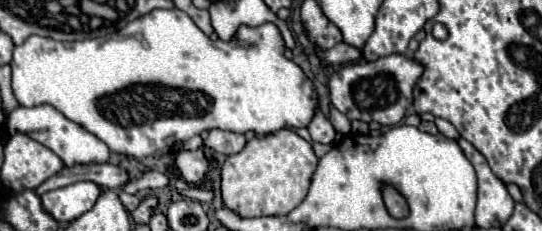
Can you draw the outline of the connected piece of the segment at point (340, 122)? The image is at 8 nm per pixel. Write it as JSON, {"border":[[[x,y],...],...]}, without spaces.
{"border":[[[330,103],[330,115],[329,119],[333,126],[335,126],[335,130],[337,132],[341,132],[341,134],[347,134],[349,130],[351,130],[351,124],[349,124],[349,120],[339,112],[339,110],[335,110],[334,106]]]}

